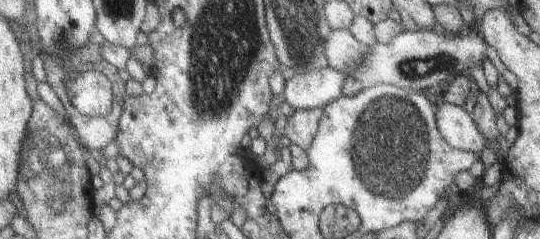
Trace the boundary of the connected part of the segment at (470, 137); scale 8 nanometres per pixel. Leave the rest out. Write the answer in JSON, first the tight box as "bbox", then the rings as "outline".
{"bbox":[435,103,486,152],"outline":[[[442,103],[435,110],[435,125],[440,136],[453,148],[461,151],[480,152],[486,144],[477,130],[471,113],[464,107]]]}

